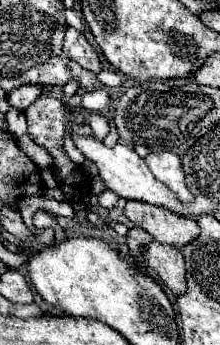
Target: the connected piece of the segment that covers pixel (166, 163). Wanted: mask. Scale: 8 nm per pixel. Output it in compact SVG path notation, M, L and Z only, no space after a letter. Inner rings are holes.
M150 153L146 157L146 163L148 163L150 171L154 173L154 177L158 181L162 181L164 185L168 185L180 201L184 201L184 203L192 201L192 193L186 187L184 169L182 169L178 155L174 155L174 153Z

